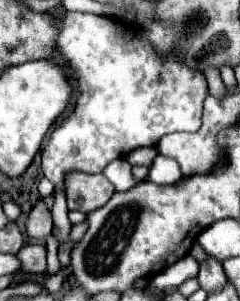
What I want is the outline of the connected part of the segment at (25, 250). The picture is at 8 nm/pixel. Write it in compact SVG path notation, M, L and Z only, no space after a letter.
M26 245L18 253L22 261L22 271L42 277L46 275L46 247L44 245Z

